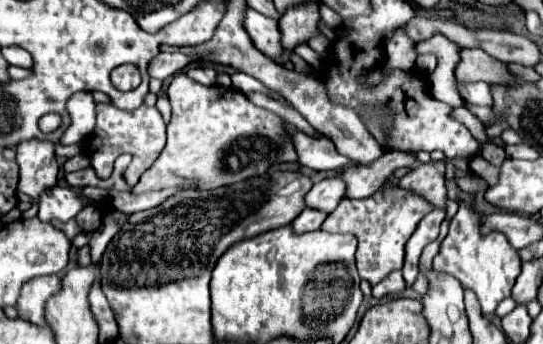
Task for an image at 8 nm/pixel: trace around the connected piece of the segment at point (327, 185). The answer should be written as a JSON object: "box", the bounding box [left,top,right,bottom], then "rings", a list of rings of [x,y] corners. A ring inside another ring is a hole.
{"box":[305,177,345,213],"rings":[[[331,177],[311,187],[311,191],[305,195],[305,205],[309,209],[331,213],[343,197],[345,197],[345,183],[341,183],[339,177]]]}

